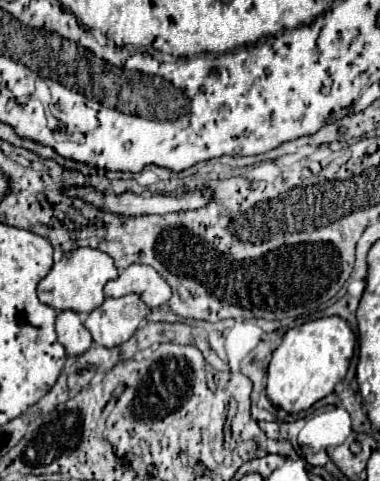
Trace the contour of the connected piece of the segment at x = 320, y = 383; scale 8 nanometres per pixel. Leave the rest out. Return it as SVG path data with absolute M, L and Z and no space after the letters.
M323 317L289 329L267 367L267 397L277 409L287 413L309 409L313 403L333 393L335 385L345 377L353 349L355 335L341 317Z

